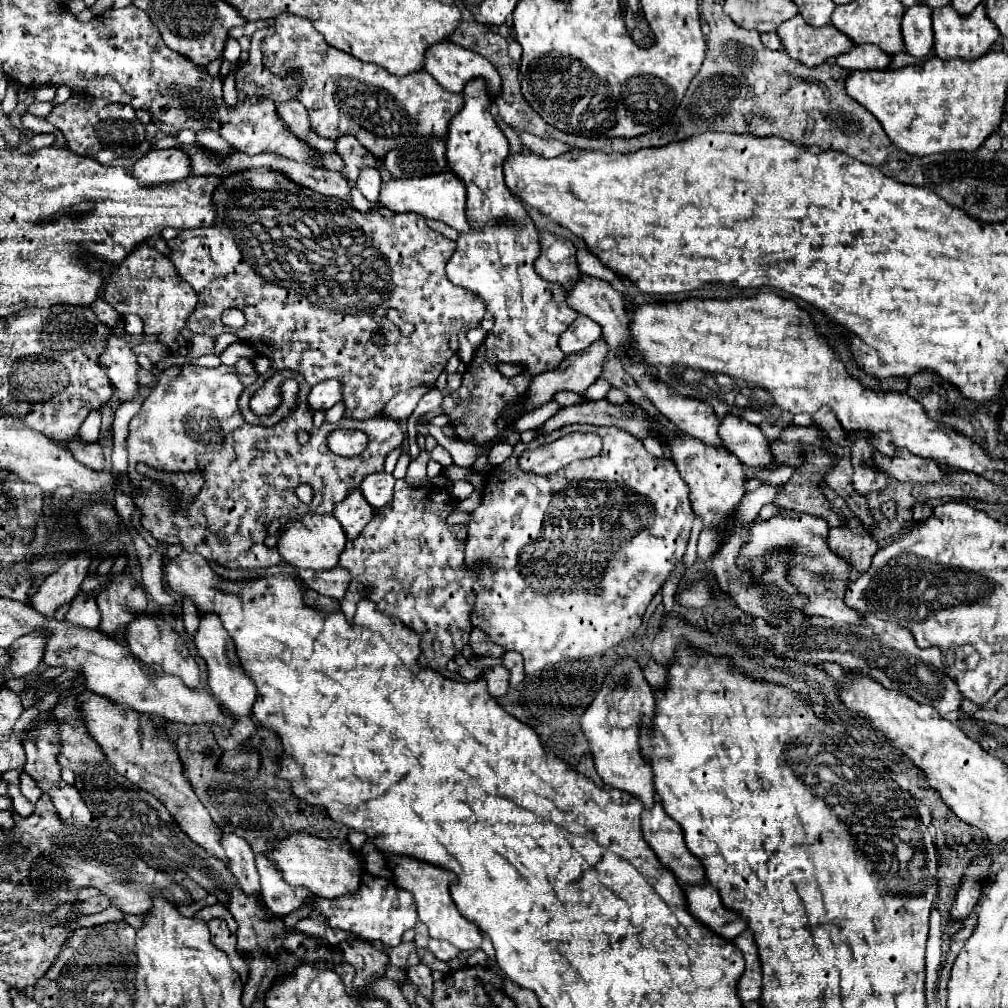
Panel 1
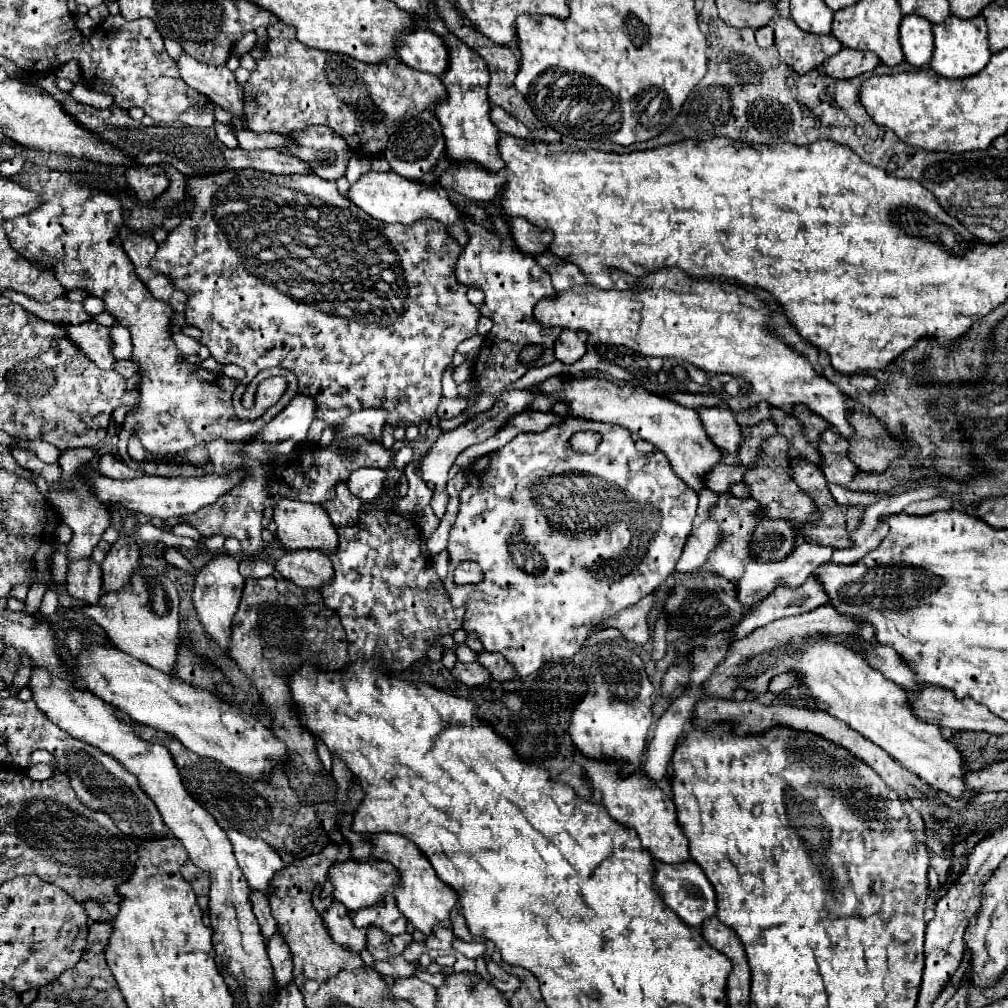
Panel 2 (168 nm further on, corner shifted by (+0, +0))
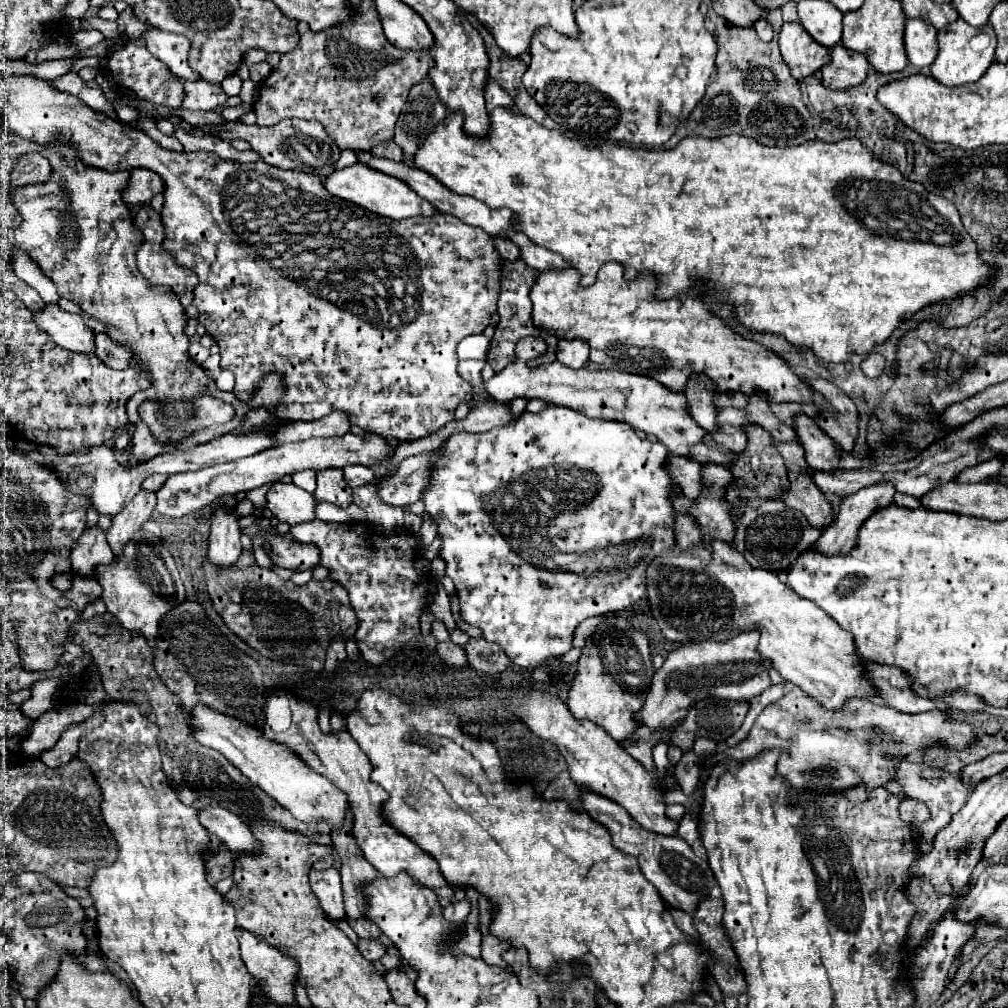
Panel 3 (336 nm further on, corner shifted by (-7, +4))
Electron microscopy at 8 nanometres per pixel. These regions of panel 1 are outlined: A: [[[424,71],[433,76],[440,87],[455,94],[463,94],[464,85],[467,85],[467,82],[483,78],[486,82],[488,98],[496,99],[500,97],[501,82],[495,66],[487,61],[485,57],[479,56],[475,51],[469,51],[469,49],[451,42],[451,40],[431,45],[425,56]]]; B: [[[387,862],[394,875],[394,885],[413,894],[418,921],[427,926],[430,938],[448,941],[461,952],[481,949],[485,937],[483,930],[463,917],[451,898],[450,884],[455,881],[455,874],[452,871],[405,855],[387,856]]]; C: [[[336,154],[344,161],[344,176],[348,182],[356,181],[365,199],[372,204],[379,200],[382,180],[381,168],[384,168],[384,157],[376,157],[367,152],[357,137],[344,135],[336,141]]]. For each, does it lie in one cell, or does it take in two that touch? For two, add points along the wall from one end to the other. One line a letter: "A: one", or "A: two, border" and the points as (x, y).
A: one
B: one
C: two, border (379, 170), (371, 167), (364, 168), (356, 181)

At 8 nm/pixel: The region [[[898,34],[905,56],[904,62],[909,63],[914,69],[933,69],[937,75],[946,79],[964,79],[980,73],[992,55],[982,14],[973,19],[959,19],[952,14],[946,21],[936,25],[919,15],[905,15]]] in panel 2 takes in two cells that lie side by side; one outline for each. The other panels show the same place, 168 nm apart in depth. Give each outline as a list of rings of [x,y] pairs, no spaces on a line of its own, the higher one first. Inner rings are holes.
[[[952,14],[943,23],[932,25],[932,29],[934,51],[928,68],[933,69],[937,75],[946,79],[964,79],[980,73],[989,63],[992,54],[986,22],[982,14],[973,19],[959,19]]]
[[[905,15],[898,34],[905,56],[904,62],[909,63],[914,69],[928,67],[934,51],[931,22],[919,15]]]

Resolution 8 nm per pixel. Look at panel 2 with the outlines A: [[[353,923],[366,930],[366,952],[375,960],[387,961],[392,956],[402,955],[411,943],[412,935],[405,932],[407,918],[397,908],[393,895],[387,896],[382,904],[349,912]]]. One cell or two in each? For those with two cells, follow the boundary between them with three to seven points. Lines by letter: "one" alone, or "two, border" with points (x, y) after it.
A: two, border (365, 929), (370, 924), (378, 926), (389, 934), (404, 932)

